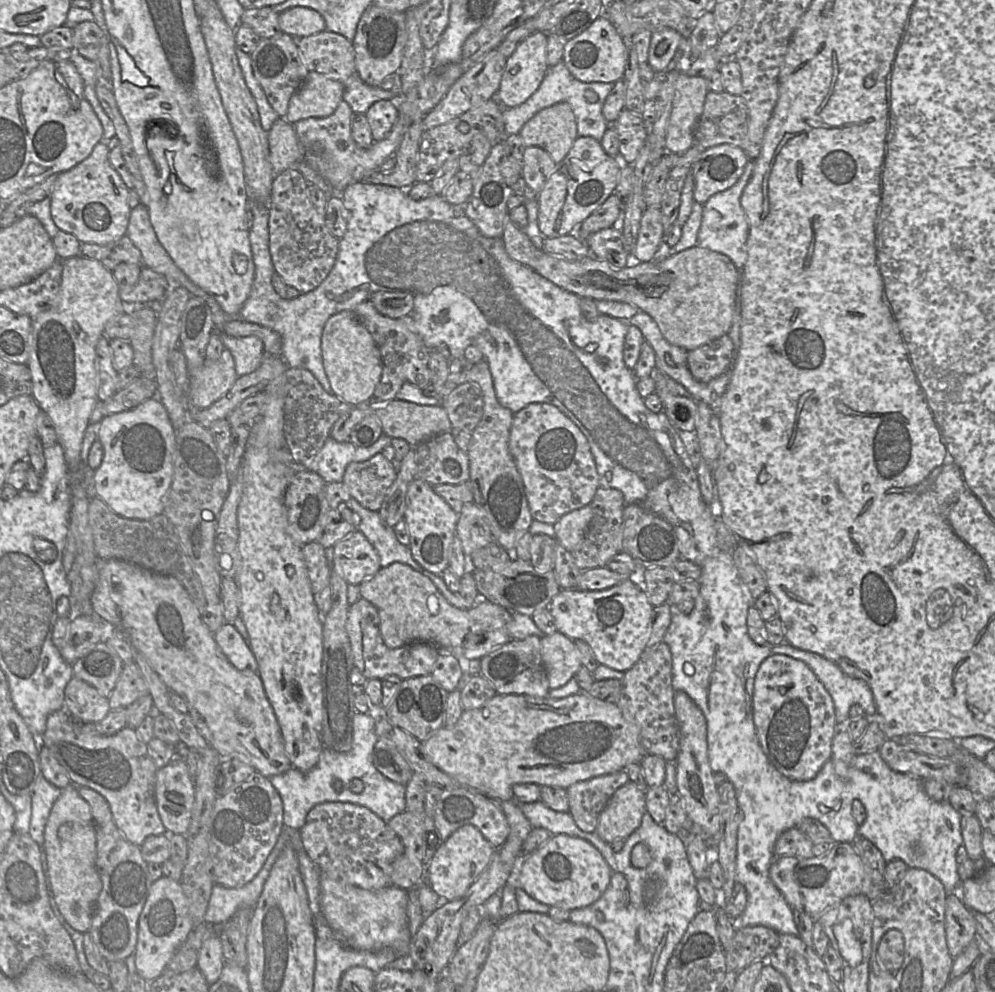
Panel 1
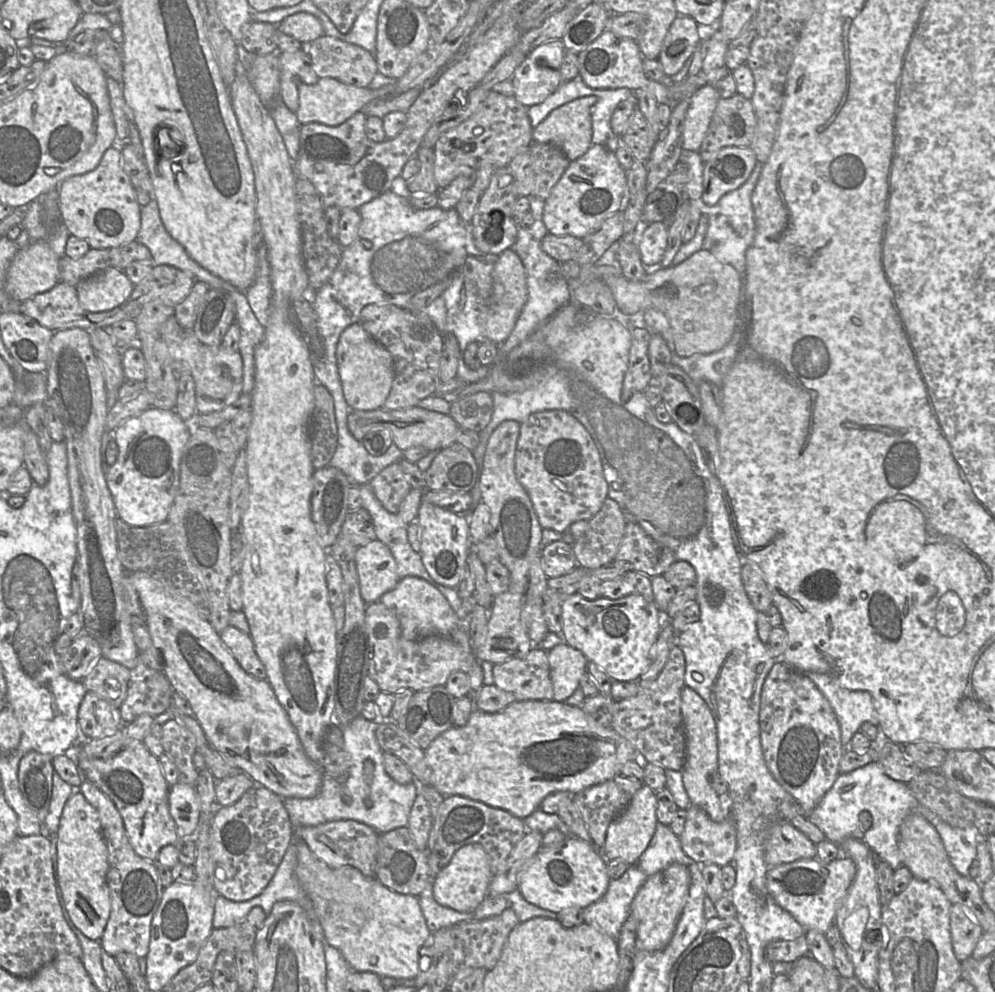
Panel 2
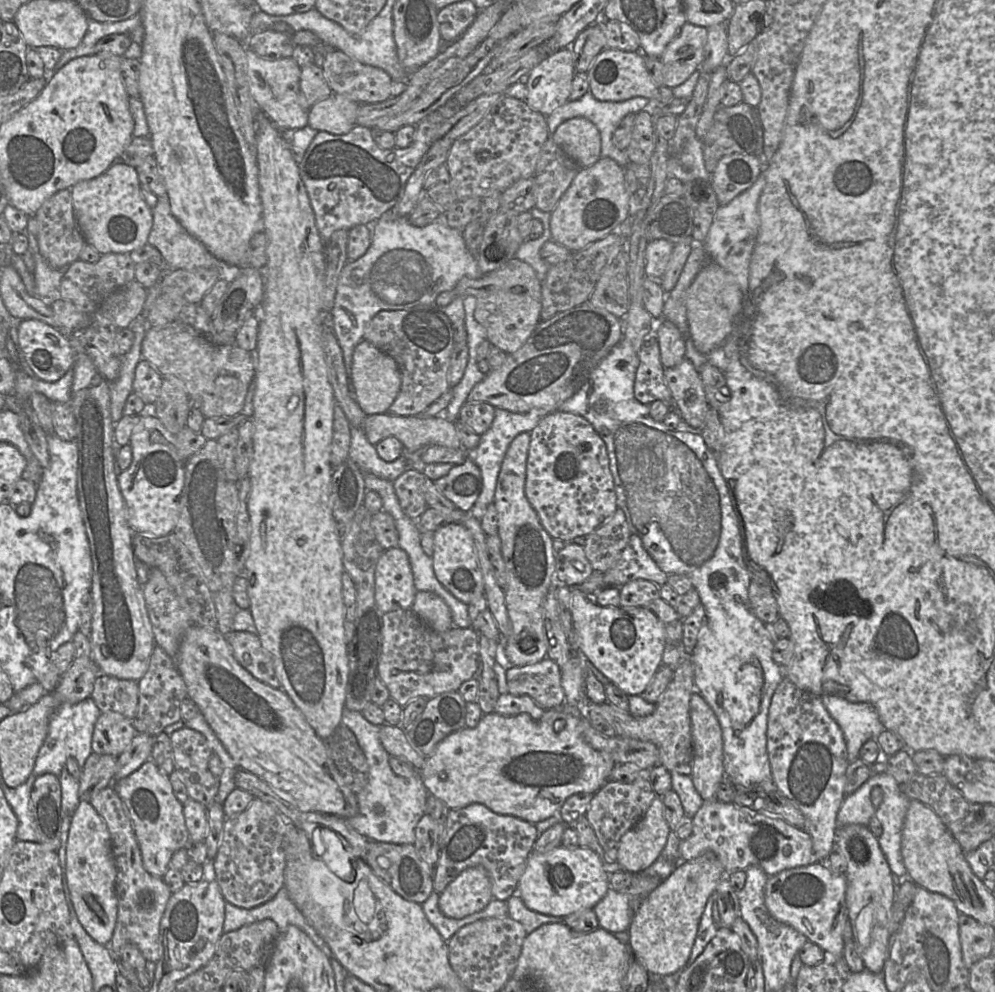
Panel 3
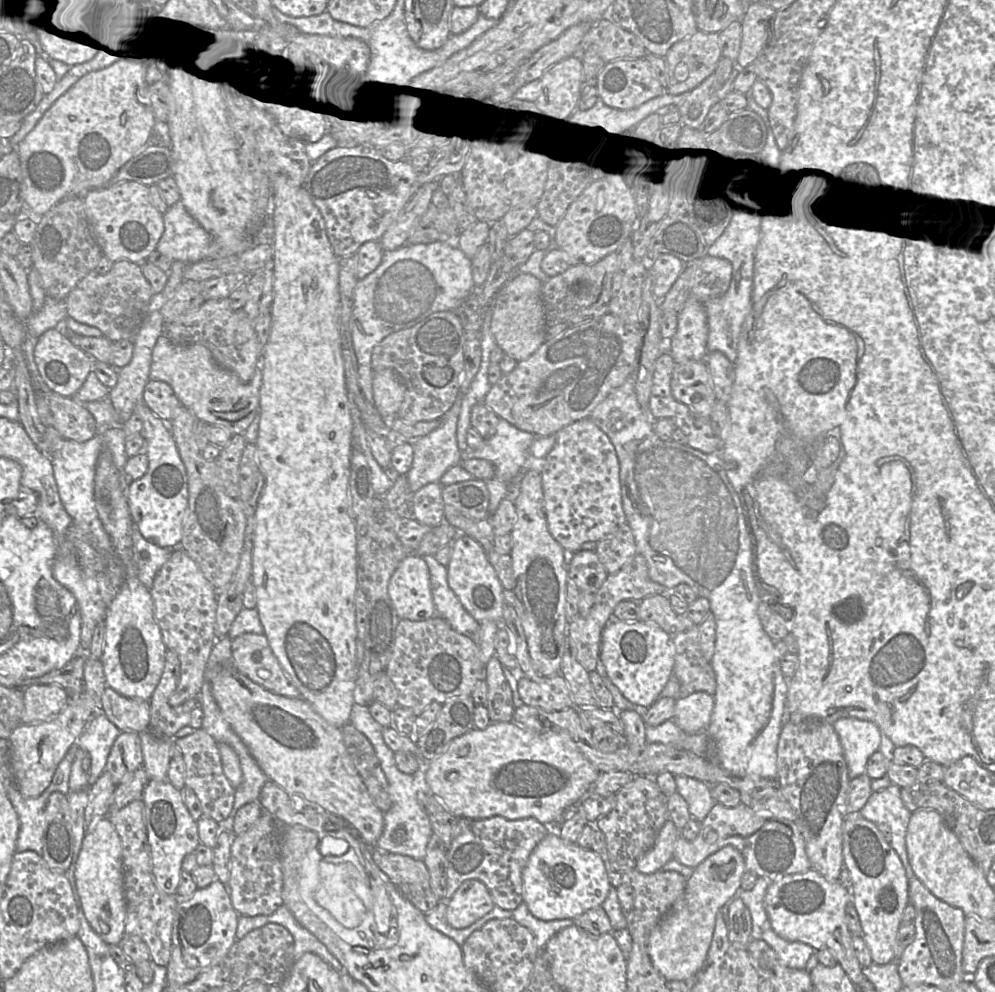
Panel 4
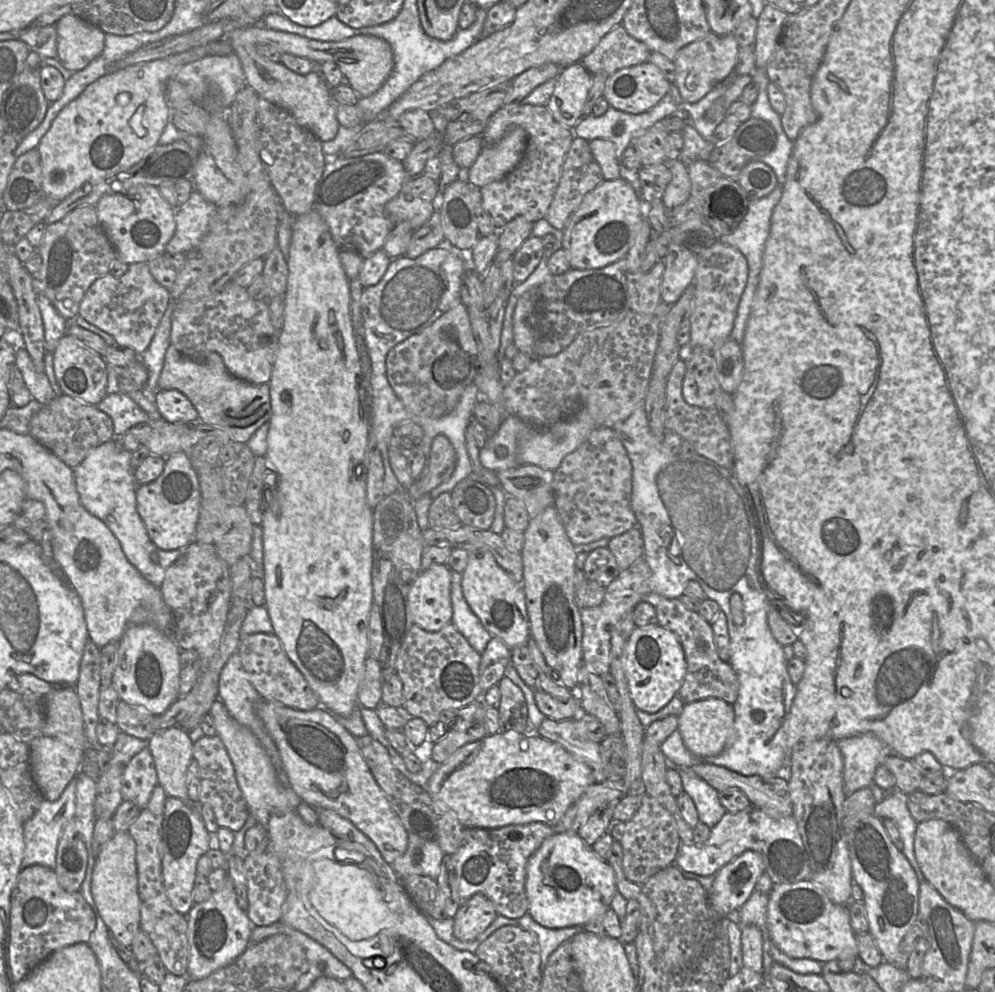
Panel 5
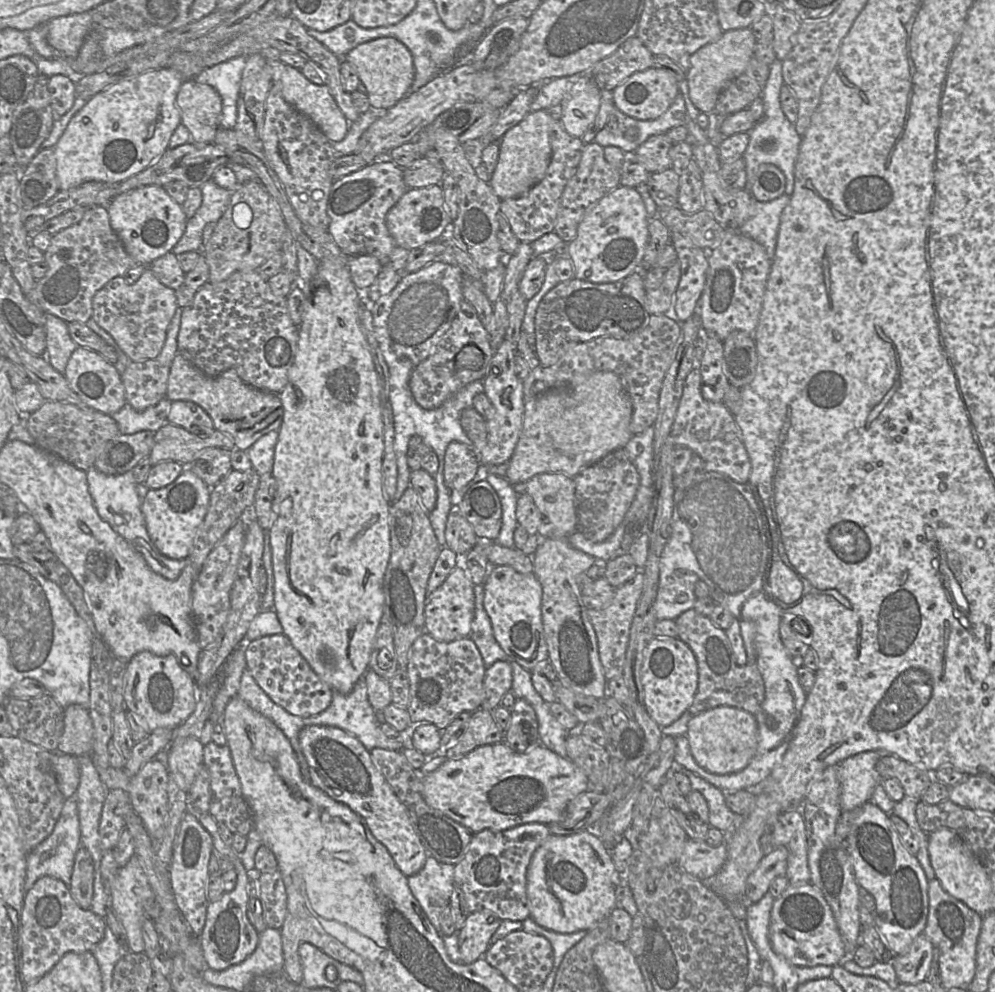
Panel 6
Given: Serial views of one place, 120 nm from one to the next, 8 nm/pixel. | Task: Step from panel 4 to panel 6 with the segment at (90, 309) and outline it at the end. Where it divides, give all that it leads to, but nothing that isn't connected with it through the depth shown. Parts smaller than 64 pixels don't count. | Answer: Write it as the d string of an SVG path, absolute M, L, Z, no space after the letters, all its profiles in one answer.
M146 268L133 284L128 284L122 277L108 281L95 293L92 308L91 319L113 337L132 361L143 362L156 359L160 354L178 305L175 291L163 285Z

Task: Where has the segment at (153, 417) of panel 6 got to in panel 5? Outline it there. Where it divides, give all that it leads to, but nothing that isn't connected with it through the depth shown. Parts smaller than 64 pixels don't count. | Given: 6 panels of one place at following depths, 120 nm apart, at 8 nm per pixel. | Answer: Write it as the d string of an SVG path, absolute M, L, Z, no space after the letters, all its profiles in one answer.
M121 391L107 394L96 407L111 417L115 437L122 436L139 423L150 421L147 413L131 397Z

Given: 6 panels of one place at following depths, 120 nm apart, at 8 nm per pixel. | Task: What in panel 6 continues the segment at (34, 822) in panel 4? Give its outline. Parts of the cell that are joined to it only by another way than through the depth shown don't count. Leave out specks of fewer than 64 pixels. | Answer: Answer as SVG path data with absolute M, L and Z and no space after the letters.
M71 796L65 800L53 832L43 842L32 849L27 856L23 881L23 894L30 890L34 883L43 876L60 879L68 886L71 881L75 855L81 845L77 801L74 796Z

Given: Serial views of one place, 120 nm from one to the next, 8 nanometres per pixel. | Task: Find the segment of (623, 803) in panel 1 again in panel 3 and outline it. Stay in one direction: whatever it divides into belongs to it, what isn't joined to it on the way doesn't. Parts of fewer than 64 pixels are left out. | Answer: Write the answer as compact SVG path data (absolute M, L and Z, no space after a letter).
M657 797L644 817L620 839L617 863L624 871L629 873L639 873L646 870L661 857L670 831L670 827L663 815L661 797Z

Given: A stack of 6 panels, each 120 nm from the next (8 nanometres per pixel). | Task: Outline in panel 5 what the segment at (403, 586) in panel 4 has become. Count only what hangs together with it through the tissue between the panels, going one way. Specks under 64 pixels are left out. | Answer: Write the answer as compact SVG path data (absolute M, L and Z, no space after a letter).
M432 564L420 572L408 594L414 624L428 632L451 624L451 578L447 565Z

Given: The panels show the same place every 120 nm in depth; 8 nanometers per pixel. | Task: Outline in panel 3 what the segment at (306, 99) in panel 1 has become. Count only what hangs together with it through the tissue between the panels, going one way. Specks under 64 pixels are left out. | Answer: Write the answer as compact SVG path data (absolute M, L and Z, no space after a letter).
M333 93L308 109L308 127L334 135L347 134L356 125L359 106L347 97Z

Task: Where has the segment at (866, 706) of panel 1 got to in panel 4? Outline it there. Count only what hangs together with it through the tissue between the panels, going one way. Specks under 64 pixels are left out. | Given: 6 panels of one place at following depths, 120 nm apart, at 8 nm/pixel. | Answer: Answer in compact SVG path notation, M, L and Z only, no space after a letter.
M843 717L833 724L849 770L849 779L866 773L870 756L879 750L882 731L871 720Z

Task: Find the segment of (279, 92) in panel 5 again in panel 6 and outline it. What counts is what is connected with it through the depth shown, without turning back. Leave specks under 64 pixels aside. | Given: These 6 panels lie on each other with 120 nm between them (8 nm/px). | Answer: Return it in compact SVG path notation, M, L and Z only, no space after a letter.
M266 58L266 62L273 84L280 84L282 96L288 104L307 116L331 142L340 142L345 138L350 123L339 109L326 85L316 85L310 82L300 70L279 59Z

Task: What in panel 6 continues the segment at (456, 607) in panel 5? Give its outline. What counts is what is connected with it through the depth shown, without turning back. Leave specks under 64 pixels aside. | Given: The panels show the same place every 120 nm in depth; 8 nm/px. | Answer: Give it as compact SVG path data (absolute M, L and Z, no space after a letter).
M475 585L474 592L475 612L469 638L472 639L478 647L484 665L488 668L497 661L509 660L509 657L497 642L493 633L491 620L484 609L483 585Z

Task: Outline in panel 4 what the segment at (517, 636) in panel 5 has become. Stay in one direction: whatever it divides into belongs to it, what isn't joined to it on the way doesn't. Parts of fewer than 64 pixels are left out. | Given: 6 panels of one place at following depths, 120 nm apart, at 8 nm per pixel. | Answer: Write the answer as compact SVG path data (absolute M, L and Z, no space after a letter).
M460 533L451 543L451 558L447 565L447 580L467 612L478 622L501 624L505 589L482 546L471 536Z

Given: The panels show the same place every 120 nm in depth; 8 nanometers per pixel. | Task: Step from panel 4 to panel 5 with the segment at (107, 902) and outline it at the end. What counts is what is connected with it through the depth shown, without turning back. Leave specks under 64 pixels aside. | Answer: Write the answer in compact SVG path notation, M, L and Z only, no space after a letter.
M115 832L112 838L101 846L92 871L91 893L108 930L119 944L130 949L140 930L140 899L136 843L128 832Z

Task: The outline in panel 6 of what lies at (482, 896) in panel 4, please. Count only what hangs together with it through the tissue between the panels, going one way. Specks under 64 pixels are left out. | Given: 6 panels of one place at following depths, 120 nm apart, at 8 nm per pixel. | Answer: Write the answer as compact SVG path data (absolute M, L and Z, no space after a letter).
M489 910L472 912L458 933L461 963L471 964L483 958L491 945L491 937L502 920Z

